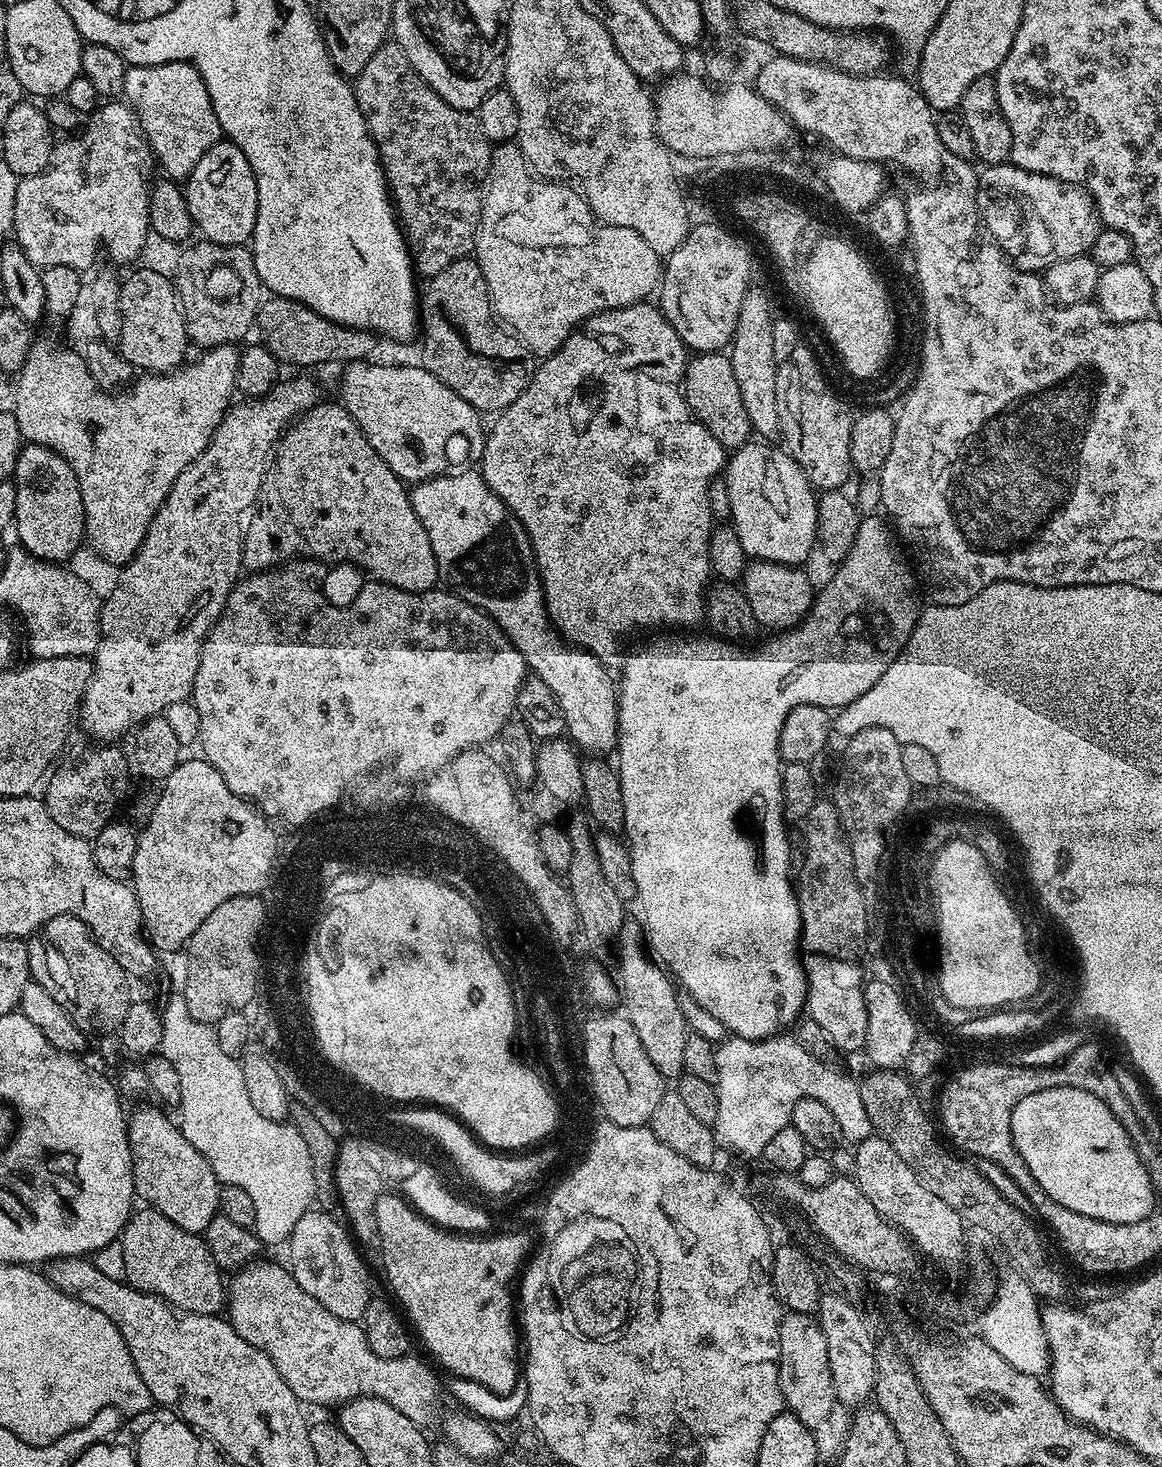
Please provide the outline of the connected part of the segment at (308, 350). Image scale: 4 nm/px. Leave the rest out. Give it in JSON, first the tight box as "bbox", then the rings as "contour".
{"bbox":[258,295,377,370],"contour":[[[273,295],[265,299],[258,308],[258,332],[262,337],[264,347],[269,348],[280,361],[281,365],[297,364],[297,369],[308,370],[311,364],[324,364],[328,359],[340,360],[339,362],[351,362],[353,360],[368,360],[371,352],[376,348],[377,337],[373,333],[362,328],[345,328],[343,324],[334,324],[322,314],[310,310],[297,300],[287,300],[284,296]]]}

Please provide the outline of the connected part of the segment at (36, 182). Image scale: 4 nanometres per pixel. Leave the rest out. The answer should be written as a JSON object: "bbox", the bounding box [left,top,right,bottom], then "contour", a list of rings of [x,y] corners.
{"bbox":[12,103,153,270],"contour":[[[127,103],[101,104],[104,105],[93,114],[88,129],[86,124],[79,134],[69,135],[61,139],[64,140],[61,144],[59,141],[55,145],[47,170],[25,176],[17,183],[12,232],[15,243],[20,245],[26,258],[30,258],[30,262],[38,269],[70,266],[77,270],[87,270],[97,263],[96,255],[100,247],[113,256],[113,261],[132,260],[143,250],[144,243],[150,237],[150,184],[144,181],[144,172],[140,168],[153,167],[152,147],[140,131],[136,113]]]}

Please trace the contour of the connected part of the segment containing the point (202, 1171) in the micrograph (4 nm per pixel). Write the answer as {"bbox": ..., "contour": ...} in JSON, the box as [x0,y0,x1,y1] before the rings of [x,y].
{"bbox":[127,1107,220,1234],"contour":[[[159,1107],[140,1108],[136,1113],[127,1117],[128,1142],[132,1151],[132,1177],[136,1183],[136,1196],[144,1199],[143,1203],[149,1208],[157,1208],[170,1222],[182,1226],[182,1230],[204,1234],[207,1226],[218,1214],[220,1206],[220,1189],[210,1162],[188,1141],[183,1130],[175,1119],[172,1120]]]}

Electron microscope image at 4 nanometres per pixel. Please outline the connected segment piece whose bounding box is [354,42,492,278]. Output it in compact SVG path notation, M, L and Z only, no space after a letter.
M395 42L384 43L374 54L374 58L370 58L370 62L366 62L362 74L355 77L354 91L358 106L366 118L368 132L371 134L372 141L375 142L376 149L380 155L380 165L384 168L384 178L388 181L388 190L398 213L400 227L410 245L410 255L414 261L415 271L424 278L436 276L442 270L446 270L446 266L450 266L450 262L465 259L476 247L476 232L480 229L480 211L484 205L484 185L488 178L488 167L492 161L492 148L486 135L482 132L482 126L479 125L479 118L472 112L463 112L446 103L417 74L414 66L410 66L410 58L406 58L406 54L400 49L400 45Z

